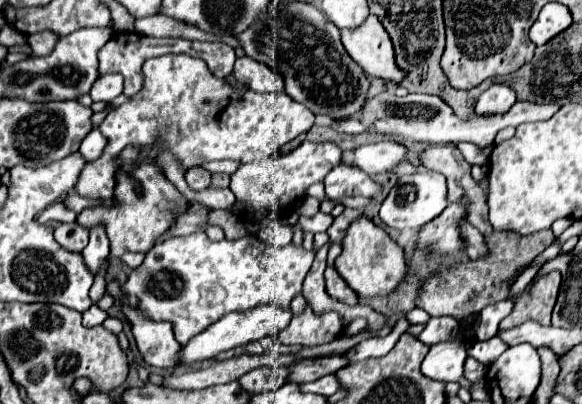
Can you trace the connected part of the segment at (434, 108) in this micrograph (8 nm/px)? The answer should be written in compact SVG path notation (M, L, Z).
M380 92L376 96L370 96L364 110L360 114L372 112L376 116L374 128L382 134L390 136L404 136L412 138L416 142L426 142L426 144L458 144L458 142L472 142L478 148L486 148L494 144L494 136L508 126L520 126L524 122L540 122L552 118L560 110L558 104L528 104L528 102L516 102L506 114L500 116L470 116L468 120L460 120L448 104L444 104L438 96L430 94L408 94L404 98L396 96L394 92Z

